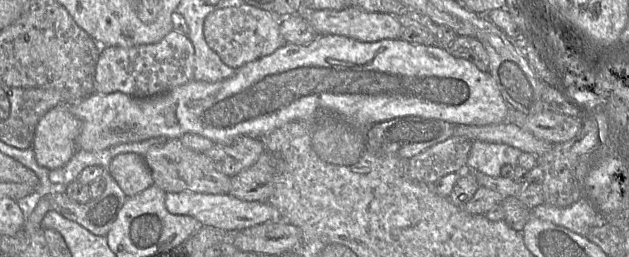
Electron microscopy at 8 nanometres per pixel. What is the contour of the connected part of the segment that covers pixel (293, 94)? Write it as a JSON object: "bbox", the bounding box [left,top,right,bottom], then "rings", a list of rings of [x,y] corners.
{"bbox":[69,35,509,151],"rings":[[[318,35],[304,45],[284,43],[272,54],[246,63],[232,77],[208,83],[192,80],[163,94],[137,98],[123,92],[92,95],[69,106],[80,120],[78,150],[99,151],[119,144],[151,138],[180,139],[186,133],[201,135],[214,144],[230,144],[240,136],[260,138],[296,120],[319,111],[331,112],[360,128],[396,117],[417,116],[453,124],[488,125],[507,121],[509,107],[489,72],[480,71],[466,59],[452,56],[447,49],[413,44],[401,39],[362,42],[349,37]]]}

